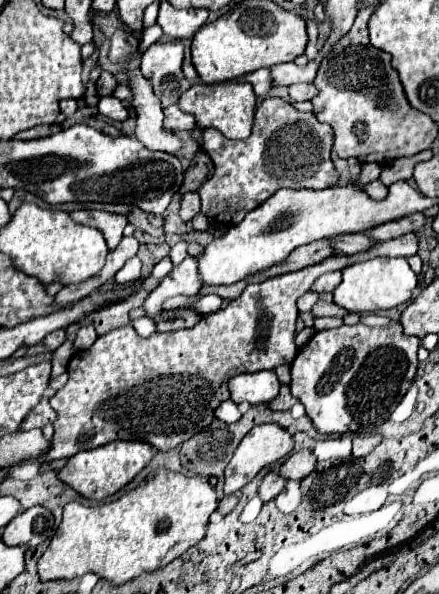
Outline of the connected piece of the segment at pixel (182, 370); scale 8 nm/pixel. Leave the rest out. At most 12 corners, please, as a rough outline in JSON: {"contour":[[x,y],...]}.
{"contour":[[418,236],[248,284],[194,328],[128,324],[72,358],[52,448],[168,452],[228,380],[298,354],[296,300],[328,270]]}

